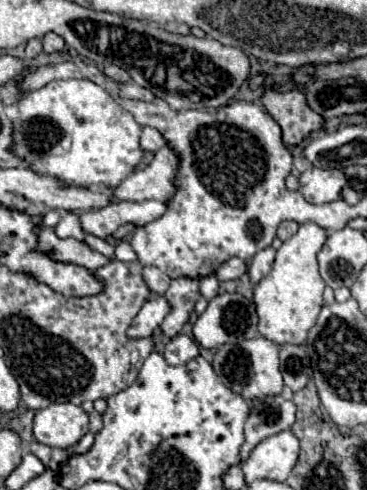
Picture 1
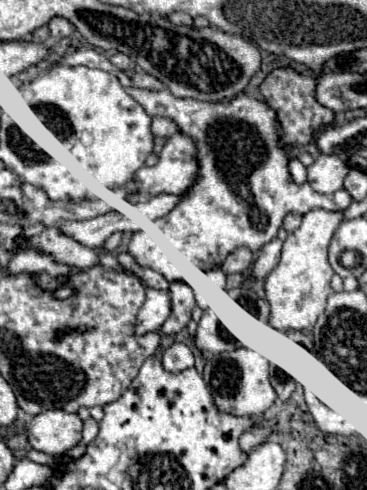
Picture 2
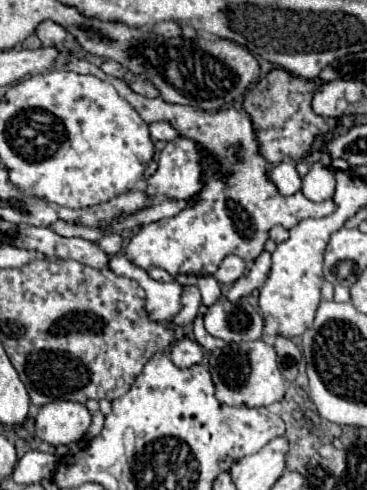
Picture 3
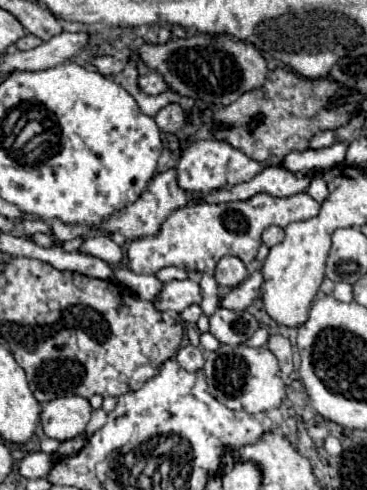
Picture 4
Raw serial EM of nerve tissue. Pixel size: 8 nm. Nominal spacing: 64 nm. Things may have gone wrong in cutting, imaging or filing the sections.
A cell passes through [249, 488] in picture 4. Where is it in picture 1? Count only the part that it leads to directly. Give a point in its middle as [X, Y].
[273, 459]

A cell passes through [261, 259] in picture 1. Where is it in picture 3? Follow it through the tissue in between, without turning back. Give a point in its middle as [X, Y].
[252, 282]

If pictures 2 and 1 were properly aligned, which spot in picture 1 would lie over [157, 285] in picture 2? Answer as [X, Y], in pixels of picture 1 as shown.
[160, 281]

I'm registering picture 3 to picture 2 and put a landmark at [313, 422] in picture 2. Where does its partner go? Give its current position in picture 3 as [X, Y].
[321, 412]

